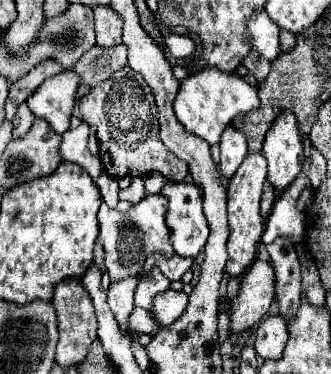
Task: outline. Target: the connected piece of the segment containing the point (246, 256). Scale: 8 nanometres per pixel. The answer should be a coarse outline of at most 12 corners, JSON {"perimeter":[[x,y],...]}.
{"perimeter":[[248,154],[228,184],[228,276],[256,260],[266,158]]}

